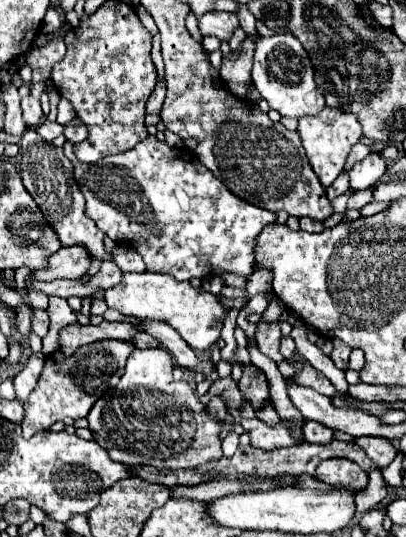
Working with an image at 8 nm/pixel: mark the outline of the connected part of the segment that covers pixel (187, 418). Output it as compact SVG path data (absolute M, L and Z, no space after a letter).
M135 349L119 385L93 405L87 415L89 429L109 457L157 469L193 469L223 457L219 423L205 415L197 393L187 383L175 381L171 371L173 361L165 349Z

